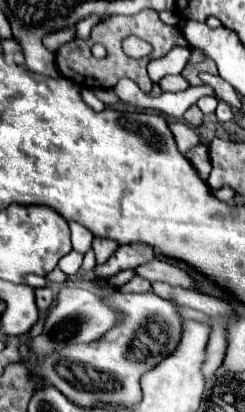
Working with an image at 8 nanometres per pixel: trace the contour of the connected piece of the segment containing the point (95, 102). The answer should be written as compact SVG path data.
M83 87L80 94L84 102L96 112L100 112L106 108L105 104L95 96L90 88Z

